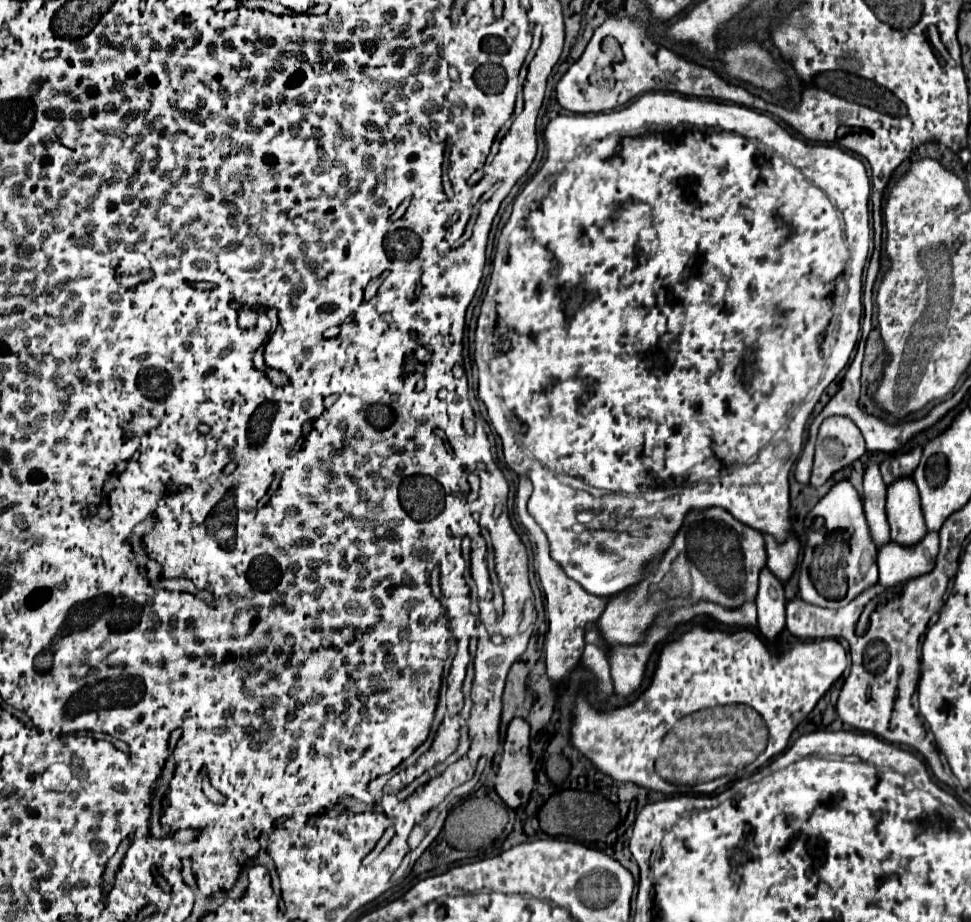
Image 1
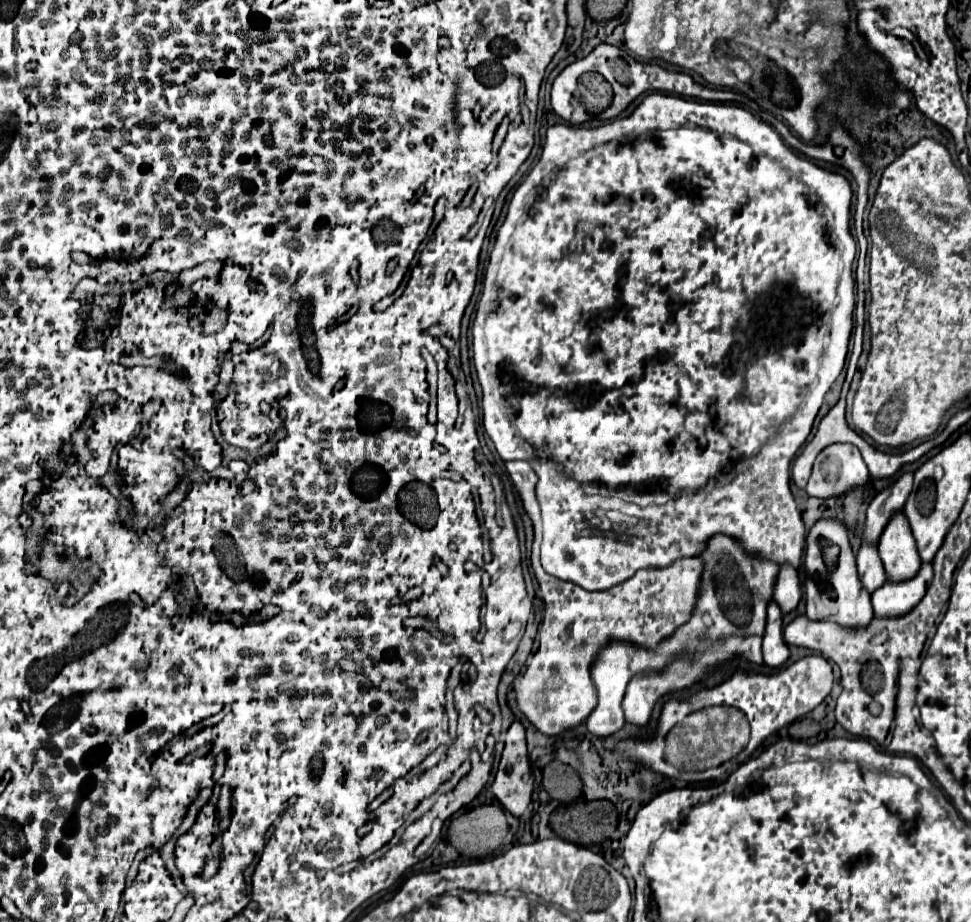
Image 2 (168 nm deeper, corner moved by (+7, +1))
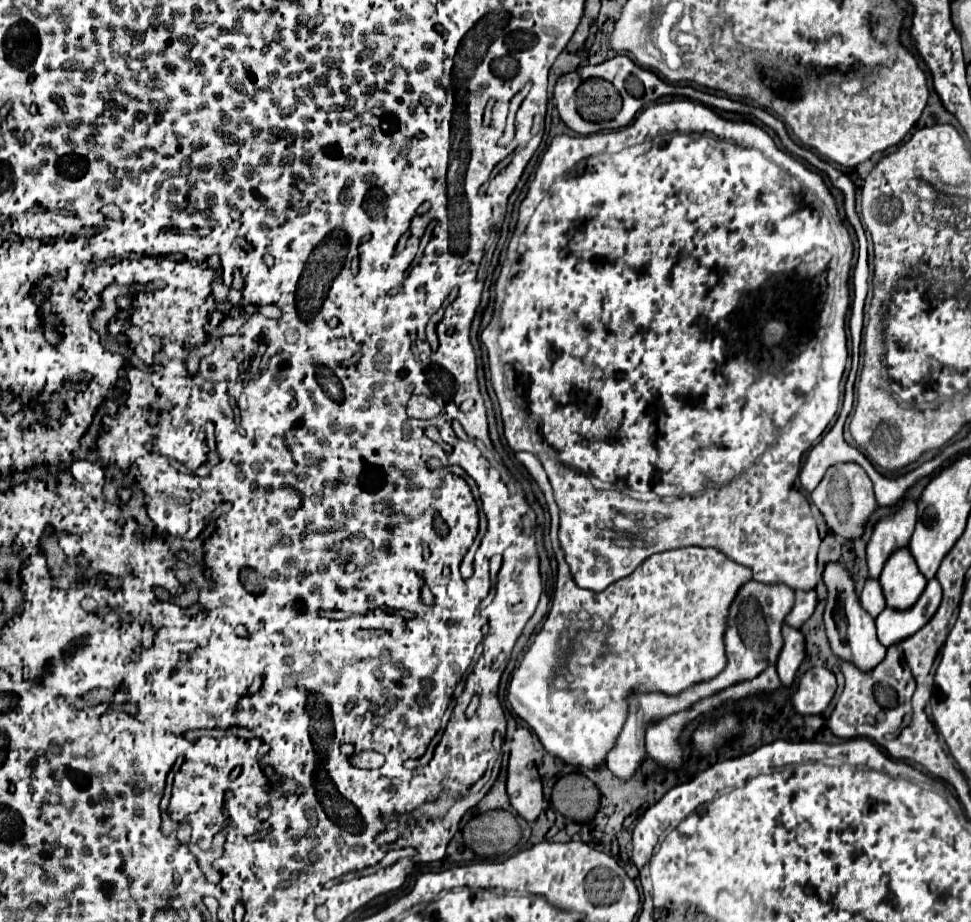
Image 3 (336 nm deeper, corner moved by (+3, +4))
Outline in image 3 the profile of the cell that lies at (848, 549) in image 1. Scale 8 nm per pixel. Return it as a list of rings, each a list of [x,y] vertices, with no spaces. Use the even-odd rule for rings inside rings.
[[[836,562],[836,564],[826,566],[824,584],[828,588],[824,622],[826,622],[826,634],[828,634],[834,654],[840,660],[848,660],[850,664],[856,664],[856,668],[860,668],[862,672],[876,668],[876,664],[884,660],[886,648],[876,638],[876,624],[872,616],[868,616],[868,612],[864,612],[864,608],[858,602],[858,596],[854,592],[854,580],[846,572],[846,568],[842,568],[842,564]]]

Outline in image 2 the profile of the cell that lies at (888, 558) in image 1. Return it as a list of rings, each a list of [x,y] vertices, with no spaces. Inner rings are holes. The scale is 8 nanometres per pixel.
[[[922,563],[920,571],[904,583],[886,583],[872,593],[874,615],[896,617],[908,613],[926,593],[932,581],[932,563]]]

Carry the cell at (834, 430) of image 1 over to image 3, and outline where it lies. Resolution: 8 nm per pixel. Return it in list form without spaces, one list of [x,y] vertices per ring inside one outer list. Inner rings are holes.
[[[838,464],[832,466],[824,480],[818,484],[818,488],[810,494],[812,502],[816,504],[816,508],[822,512],[826,526],[846,538],[846,540],[856,540],[864,534],[864,528],[870,520],[870,516],[876,510],[876,500],[874,500],[874,490],[872,490],[872,482],[868,478],[868,474],[858,466],[858,464]]]

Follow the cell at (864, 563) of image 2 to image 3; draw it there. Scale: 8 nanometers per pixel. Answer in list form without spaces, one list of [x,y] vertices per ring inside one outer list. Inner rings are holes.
[[[866,580],[866,586],[862,590],[862,596],[860,596],[860,604],[862,608],[872,616],[876,618],[884,608],[884,594],[880,590],[880,582],[878,580]]]

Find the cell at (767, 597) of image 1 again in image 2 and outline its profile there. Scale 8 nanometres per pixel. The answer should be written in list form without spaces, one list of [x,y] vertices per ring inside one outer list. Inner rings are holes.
[[[774,599],[768,601],[762,655],[764,655],[764,663],[768,667],[780,667],[790,657],[790,649],[782,637],[782,611]]]

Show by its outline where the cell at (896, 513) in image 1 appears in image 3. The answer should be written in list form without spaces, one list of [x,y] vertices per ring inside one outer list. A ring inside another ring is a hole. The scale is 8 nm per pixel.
[[[902,548],[888,558],[880,576],[880,586],[888,608],[902,612],[916,604],[926,588],[926,580],[918,572],[908,548]]]

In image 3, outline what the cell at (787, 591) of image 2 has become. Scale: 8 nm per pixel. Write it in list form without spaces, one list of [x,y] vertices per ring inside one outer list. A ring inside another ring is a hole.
[[[796,592],[796,604],[792,608],[792,614],[788,614],[786,622],[792,628],[802,628],[804,622],[814,614],[816,610],[816,592]]]

